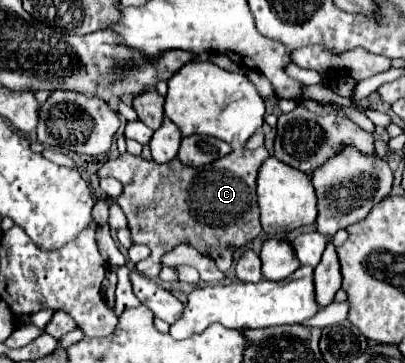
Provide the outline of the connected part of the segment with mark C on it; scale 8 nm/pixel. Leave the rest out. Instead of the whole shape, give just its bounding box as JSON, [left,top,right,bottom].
[97,146,269,278]

